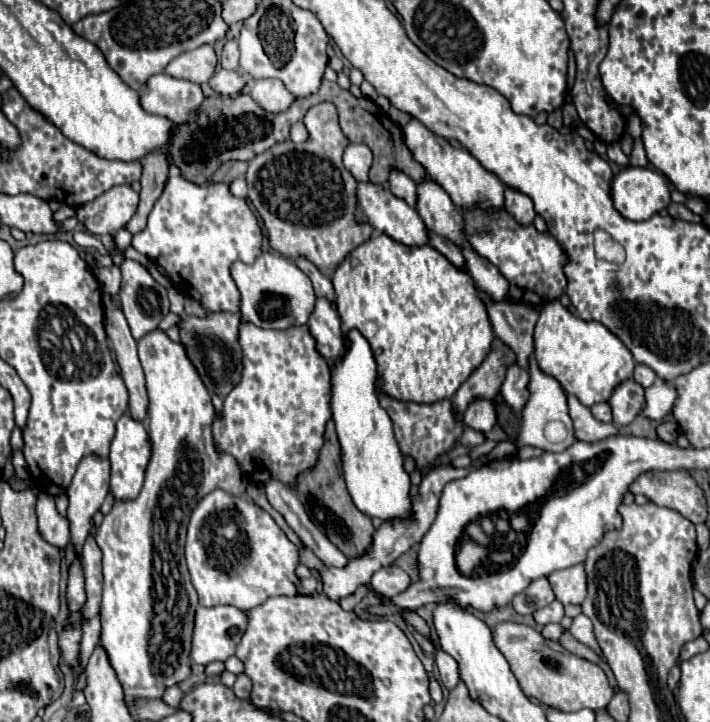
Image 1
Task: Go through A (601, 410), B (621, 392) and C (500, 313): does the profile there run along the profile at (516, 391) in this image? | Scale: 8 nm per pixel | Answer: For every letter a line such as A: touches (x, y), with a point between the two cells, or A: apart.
A: apart
B: apart
C: touches (521, 367)

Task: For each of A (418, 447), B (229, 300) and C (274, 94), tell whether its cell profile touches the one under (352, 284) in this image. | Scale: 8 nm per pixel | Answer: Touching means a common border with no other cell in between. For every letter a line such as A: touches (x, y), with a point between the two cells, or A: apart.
A: touches (411, 401)
B: apart
C: apart

